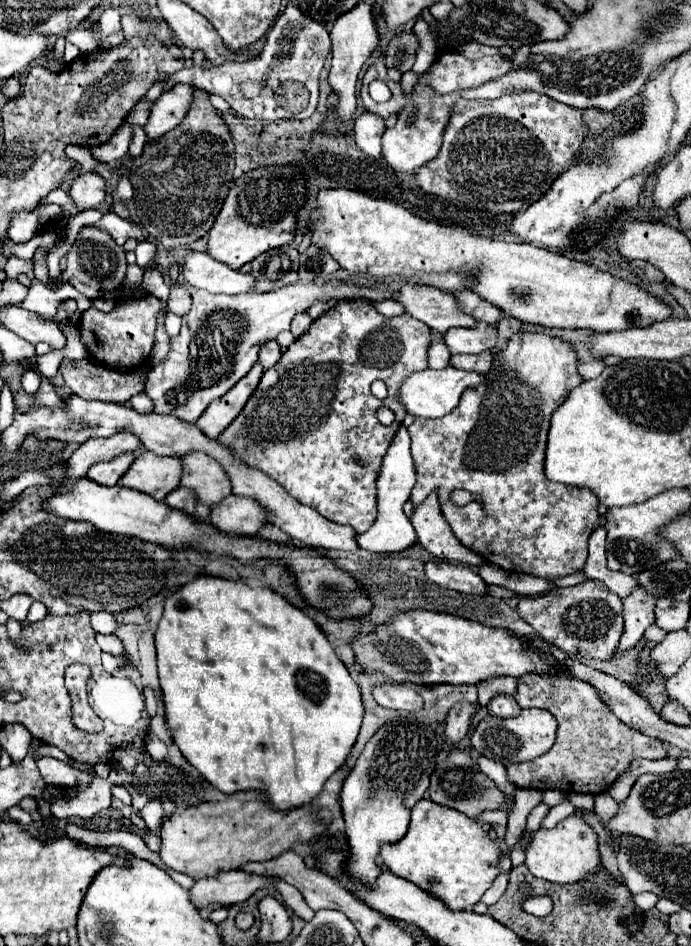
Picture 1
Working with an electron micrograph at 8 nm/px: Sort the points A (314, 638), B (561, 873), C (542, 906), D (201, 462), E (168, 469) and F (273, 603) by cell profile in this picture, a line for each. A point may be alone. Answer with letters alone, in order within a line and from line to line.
A F
B
C
D
E

